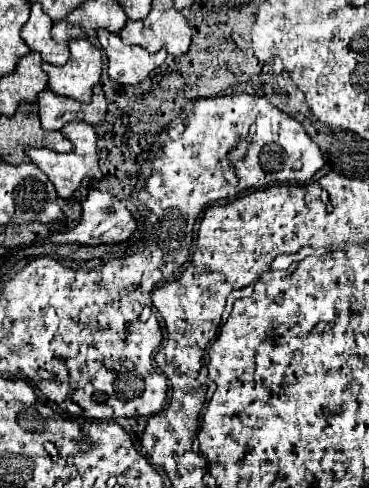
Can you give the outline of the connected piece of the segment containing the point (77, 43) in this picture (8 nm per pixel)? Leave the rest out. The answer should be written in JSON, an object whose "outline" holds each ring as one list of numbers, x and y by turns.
{"outline":[[74,38,68,46,70,60,64,66,42,64,42,70,48,74,48,88,54,94,88,102,92,98,92,88,102,74,102,54,84,38]]}

